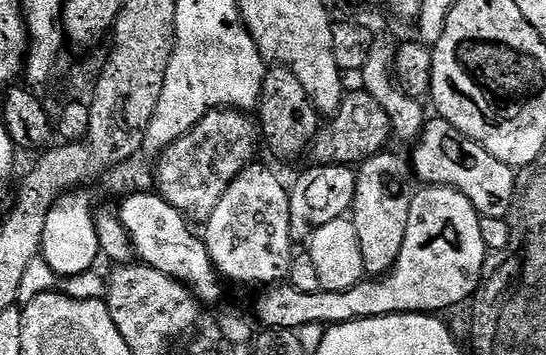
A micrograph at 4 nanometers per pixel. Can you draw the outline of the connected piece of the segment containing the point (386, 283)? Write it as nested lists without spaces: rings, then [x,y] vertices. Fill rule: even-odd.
[[[425,185],[414,192],[411,199],[411,215],[407,218],[407,235],[403,239],[403,251],[399,251],[399,259],[393,264],[387,275],[372,279],[363,279],[355,287],[347,291],[327,291],[320,289],[314,293],[295,291],[288,283],[278,283],[262,288],[257,297],[257,317],[264,328],[291,329],[305,331],[308,325],[342,325],[352,321],[362,321],[368,317],[386,317],[396,313],[444,314],[444,309],[453,309],[470,300],[481,282],[481,272],[485,266],[487,250],[483,243],[483,235],[479,232],[481,214],[475,211],[471,199],[458,189],[449,185]]]

